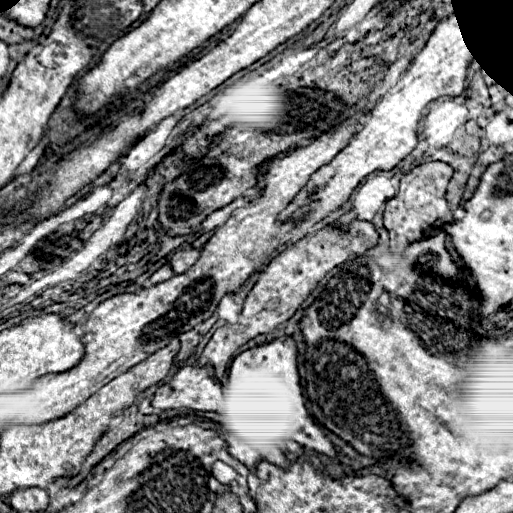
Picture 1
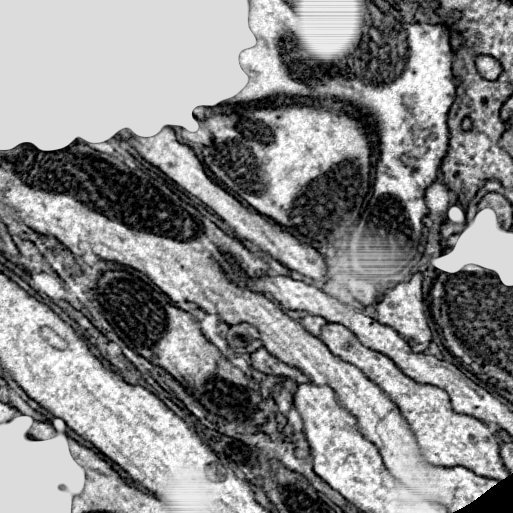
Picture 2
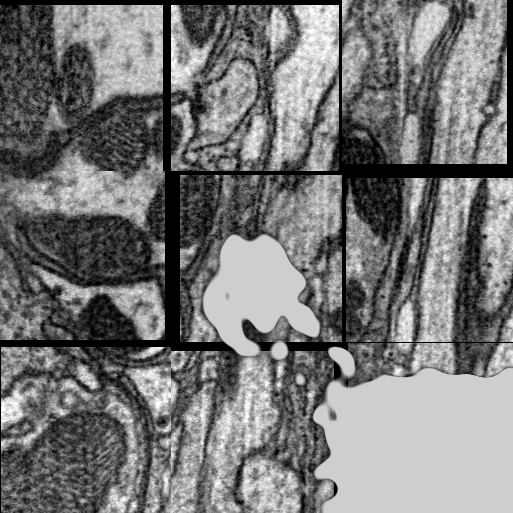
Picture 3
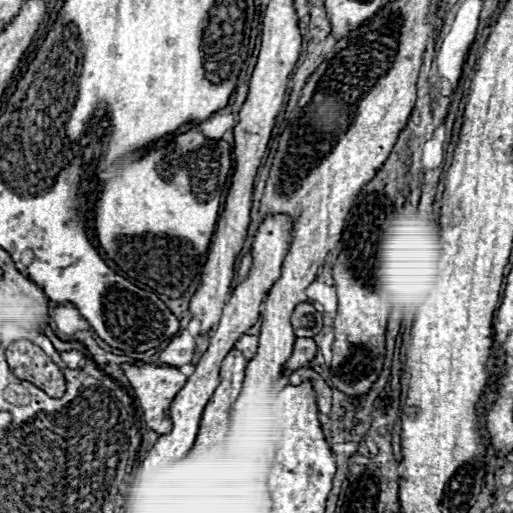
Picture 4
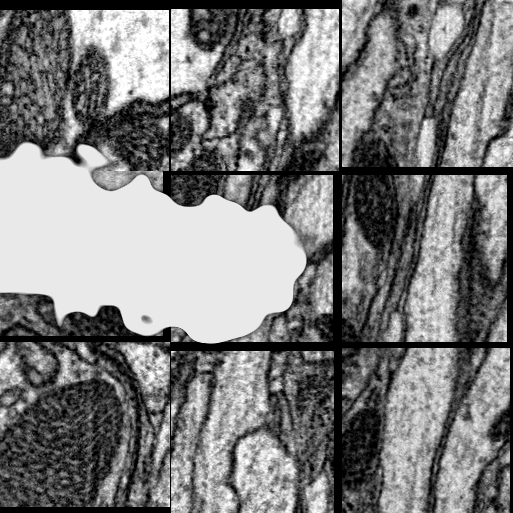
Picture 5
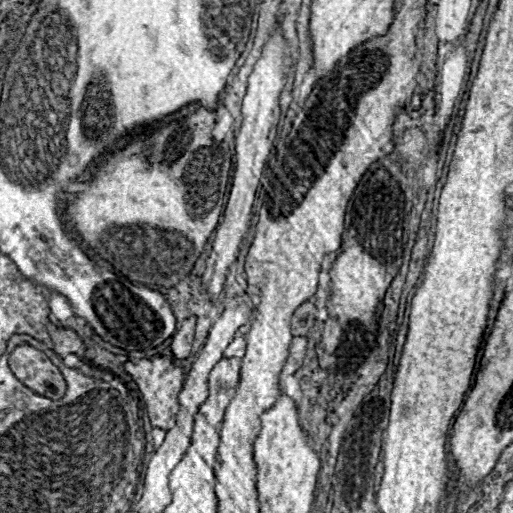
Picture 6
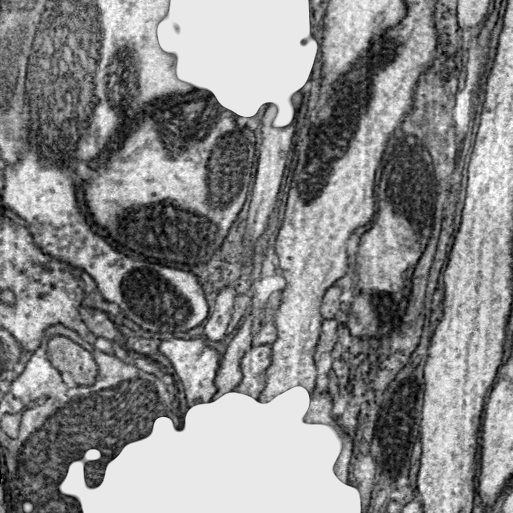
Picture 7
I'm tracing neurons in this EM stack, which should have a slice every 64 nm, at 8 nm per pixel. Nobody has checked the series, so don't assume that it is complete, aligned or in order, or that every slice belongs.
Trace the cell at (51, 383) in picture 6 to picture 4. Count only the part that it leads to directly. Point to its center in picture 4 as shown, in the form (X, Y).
(28, 362)

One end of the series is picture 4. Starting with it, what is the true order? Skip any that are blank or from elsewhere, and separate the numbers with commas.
4, 2, 6, 7, 5, 3, 1

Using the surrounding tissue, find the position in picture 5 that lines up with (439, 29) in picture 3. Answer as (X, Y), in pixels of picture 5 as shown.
(456, 36)

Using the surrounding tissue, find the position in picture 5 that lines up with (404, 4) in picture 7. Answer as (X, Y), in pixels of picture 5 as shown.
(379, 20)

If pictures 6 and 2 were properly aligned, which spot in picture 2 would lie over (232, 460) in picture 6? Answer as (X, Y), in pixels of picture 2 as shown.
(385, 411)

